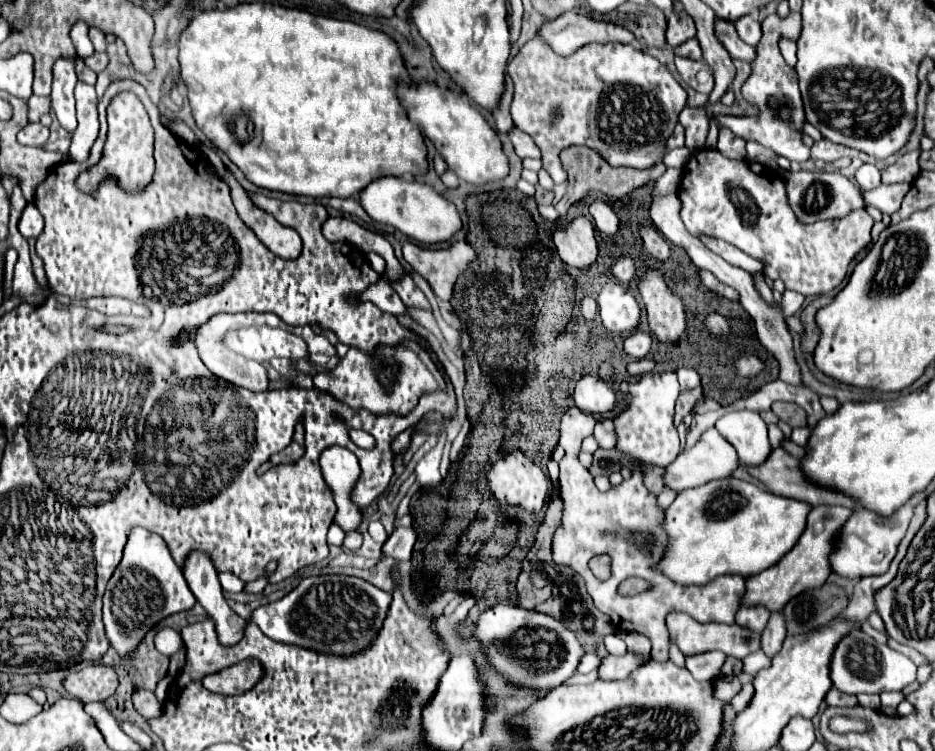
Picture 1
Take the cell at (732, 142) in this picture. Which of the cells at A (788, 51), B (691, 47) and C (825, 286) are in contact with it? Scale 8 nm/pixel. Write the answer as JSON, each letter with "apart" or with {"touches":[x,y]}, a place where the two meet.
{"A":"apart","B":"apart","C":{"touches":[727,156]}}

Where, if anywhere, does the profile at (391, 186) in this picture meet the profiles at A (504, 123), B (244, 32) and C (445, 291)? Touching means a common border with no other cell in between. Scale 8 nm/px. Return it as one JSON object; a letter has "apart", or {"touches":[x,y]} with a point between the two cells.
{"A":"apart","B":{"touches":[379,178]},"C":{"touches":[418,243]}}

